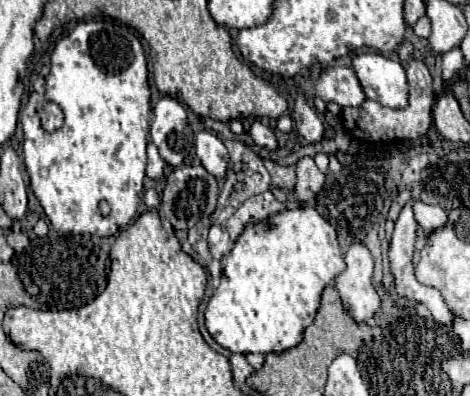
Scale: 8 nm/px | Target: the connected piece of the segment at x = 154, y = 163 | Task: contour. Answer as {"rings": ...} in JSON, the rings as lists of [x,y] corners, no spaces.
{"rings":[[[149,143],[147,145],[147,171],[145,171],[145,175],[151,179],[159,179],[163,175],[163,169],[165,169],[165,161],[161,159],[157,147],[153,143]]]}

